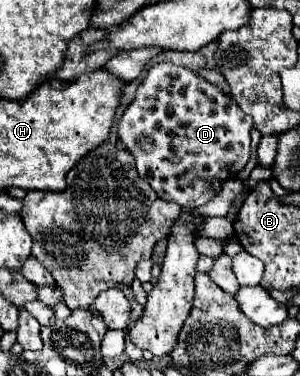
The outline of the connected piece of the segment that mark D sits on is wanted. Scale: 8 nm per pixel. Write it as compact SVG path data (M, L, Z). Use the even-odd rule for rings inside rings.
M160 62L150 66L136 90L132 104L124 110L118 122L118 138L134 156L138 176L148 180L160 200L176 202L182 208L198 208L222 190L222 182L236 178L236 174L246 166L252 154L252 128L252 118L240 112L240 106L218 86L184 66Z

